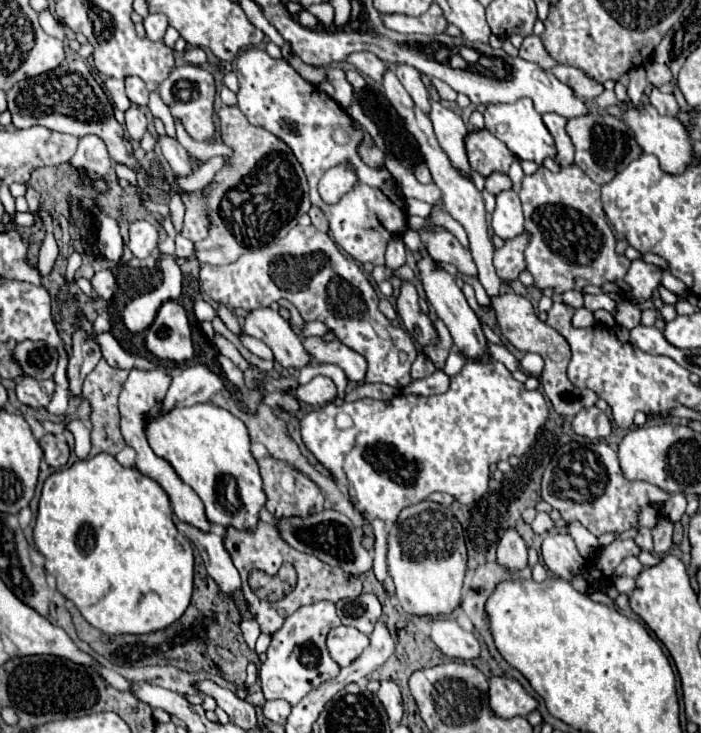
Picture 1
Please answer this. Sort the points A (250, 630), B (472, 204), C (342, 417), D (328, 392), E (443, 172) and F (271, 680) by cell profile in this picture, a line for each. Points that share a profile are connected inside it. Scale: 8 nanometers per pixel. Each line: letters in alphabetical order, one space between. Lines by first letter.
A
B E
C
D
F

